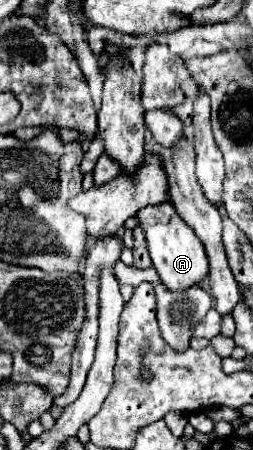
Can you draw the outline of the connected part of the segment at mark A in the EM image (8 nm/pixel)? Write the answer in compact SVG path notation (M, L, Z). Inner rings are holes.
M164 203L164 205L144 207L142 211L138 211L136 219L138 219L138 225L144 229L154 269L158 271L162 283L170 291L180 291L190 285L196 285L208 275L208 259L206 259L202 241L194 235L194 229L180 219L180 215L172 205Z

